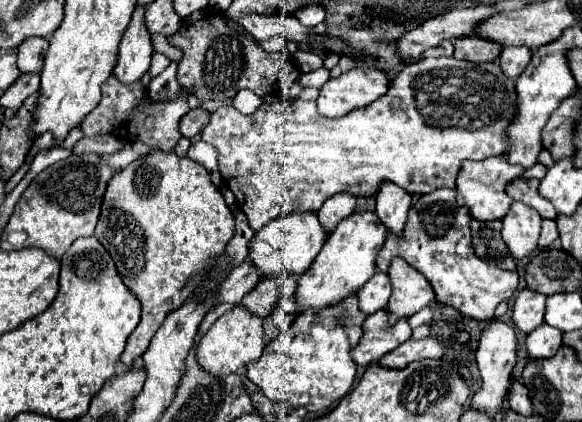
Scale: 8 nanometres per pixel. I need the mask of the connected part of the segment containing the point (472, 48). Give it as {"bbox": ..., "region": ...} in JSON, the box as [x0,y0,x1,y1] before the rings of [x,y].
{"bbox":[454,35,502,63],"region":[[[480,35],[458,37],[458,39],[454,39],[454,47],[456,47],[456,51],[454,51],[456,59],[466,59],[466,61],[474,61],[474,63],[494,61],[494,59],[498,59],[498,55],[502,51],[502,43],[484,39]]]}

